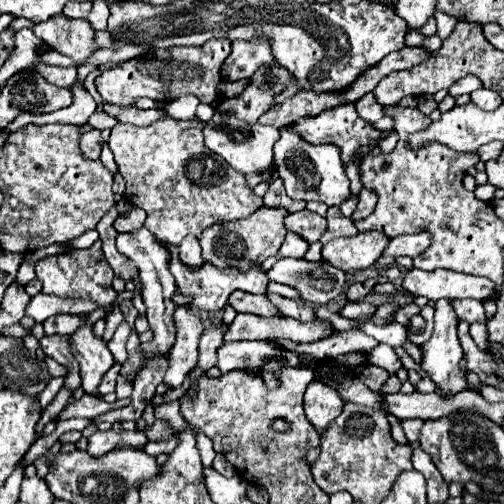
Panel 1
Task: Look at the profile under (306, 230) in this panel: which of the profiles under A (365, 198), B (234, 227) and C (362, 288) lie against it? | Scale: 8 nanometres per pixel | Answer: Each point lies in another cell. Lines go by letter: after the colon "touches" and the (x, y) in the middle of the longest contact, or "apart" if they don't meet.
A: apart
B: touches (284, 223)
C: apart

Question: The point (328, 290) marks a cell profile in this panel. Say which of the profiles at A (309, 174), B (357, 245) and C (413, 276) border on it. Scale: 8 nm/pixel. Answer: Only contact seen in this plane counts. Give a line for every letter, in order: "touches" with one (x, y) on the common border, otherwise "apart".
A: apart
B: touches (334, 266)
C: apart

